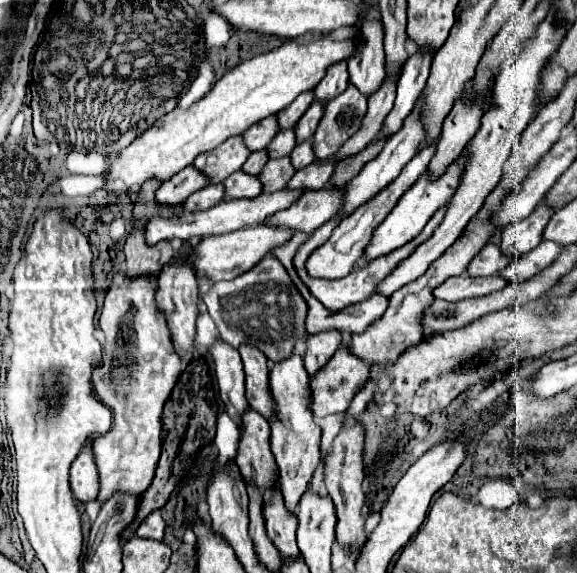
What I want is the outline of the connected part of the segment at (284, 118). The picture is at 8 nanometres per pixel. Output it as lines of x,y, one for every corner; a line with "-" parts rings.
306,92
302,96
298,96
298,100
294,100
294,104
290,104
286,110
282,110
282,112
276,114
276,122
278,122
280,130
288,130
288,128
296,126
296,122
302,118
302,114
312,104
312,94
314,92

